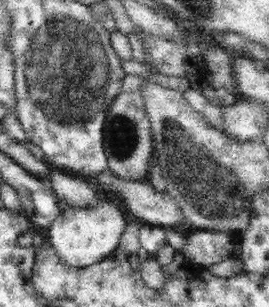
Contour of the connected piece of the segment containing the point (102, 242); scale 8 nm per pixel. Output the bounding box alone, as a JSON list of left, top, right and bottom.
[48,198,127,270]

